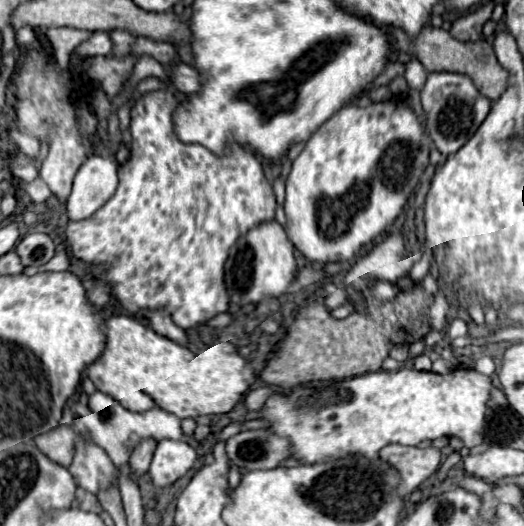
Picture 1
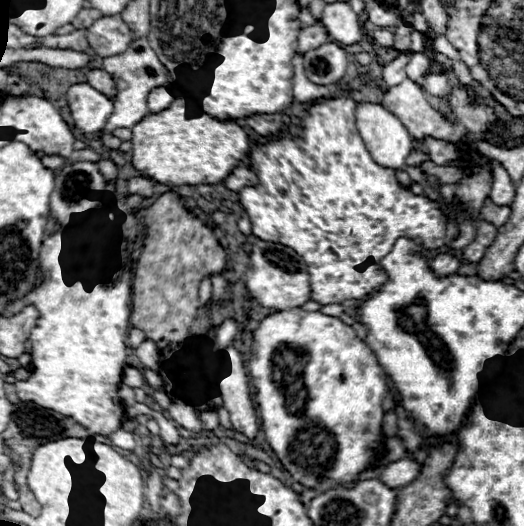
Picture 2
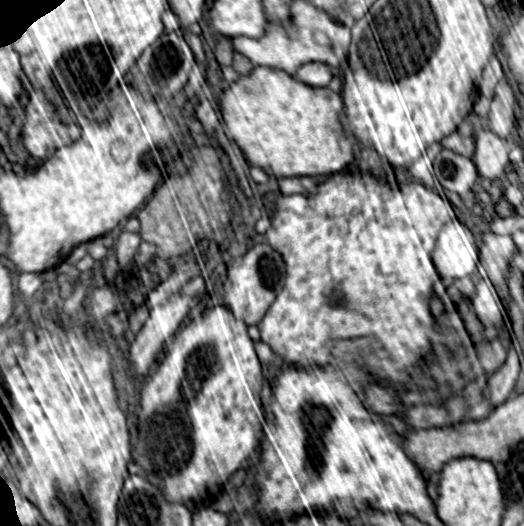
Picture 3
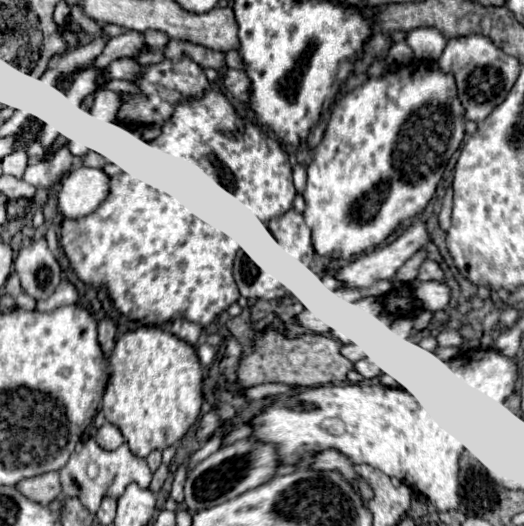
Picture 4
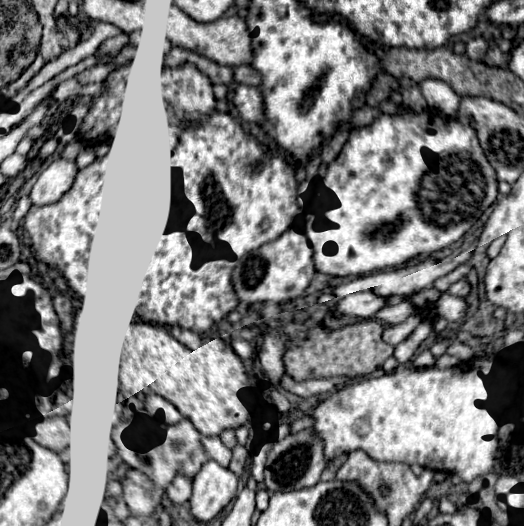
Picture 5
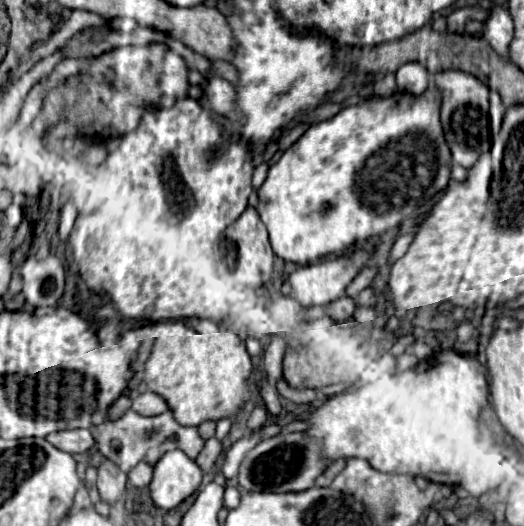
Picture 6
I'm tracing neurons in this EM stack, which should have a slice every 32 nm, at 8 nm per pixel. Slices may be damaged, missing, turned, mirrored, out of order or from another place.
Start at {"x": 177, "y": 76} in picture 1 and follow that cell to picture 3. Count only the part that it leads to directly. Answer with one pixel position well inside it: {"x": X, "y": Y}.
{"x": 381, "y": 401}

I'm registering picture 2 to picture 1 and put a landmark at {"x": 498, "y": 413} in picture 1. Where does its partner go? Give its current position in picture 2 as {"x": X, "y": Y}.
{"x": 57, "y": 422}

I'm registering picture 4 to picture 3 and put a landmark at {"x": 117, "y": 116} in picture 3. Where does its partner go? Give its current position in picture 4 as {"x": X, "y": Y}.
{"x": 317, "y": 448}

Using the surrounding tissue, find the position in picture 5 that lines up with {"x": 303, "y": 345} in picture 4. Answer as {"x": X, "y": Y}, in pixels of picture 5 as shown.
{"x": 351, "y": 332}

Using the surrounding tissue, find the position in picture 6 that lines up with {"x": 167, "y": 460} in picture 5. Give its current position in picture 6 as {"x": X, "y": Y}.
{"x": 135, "y": 447}

